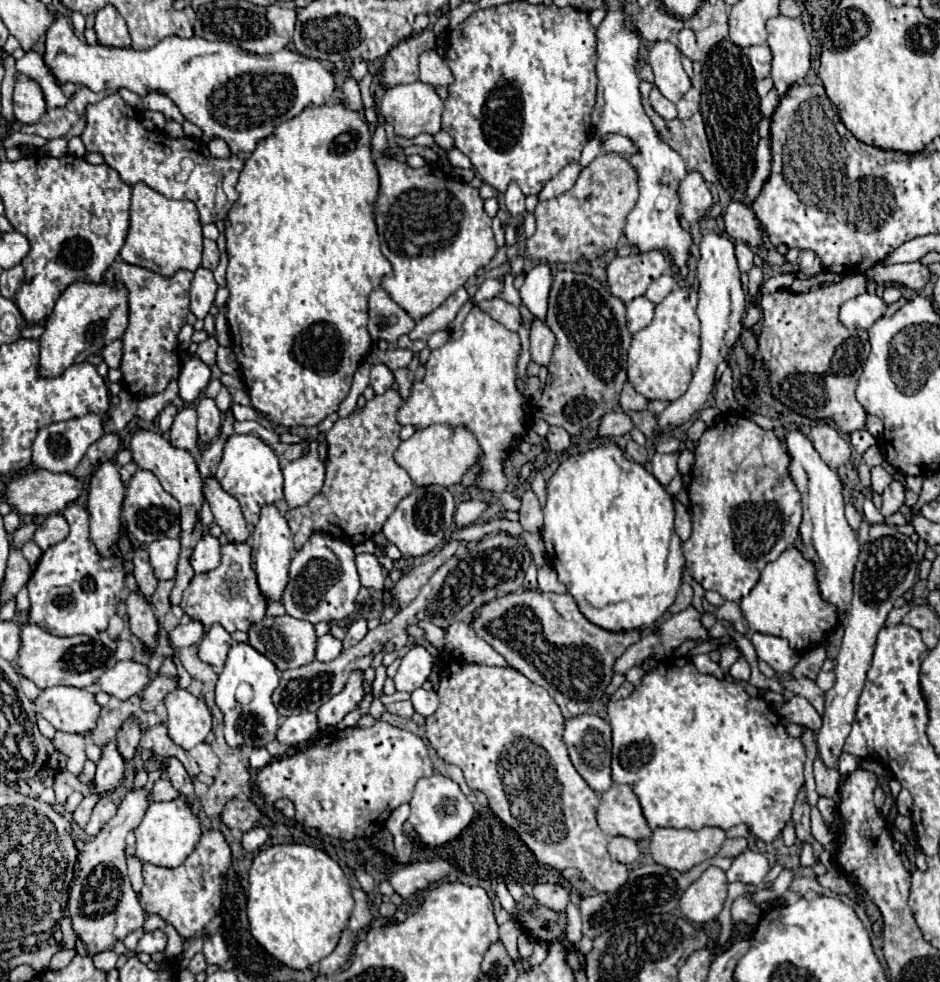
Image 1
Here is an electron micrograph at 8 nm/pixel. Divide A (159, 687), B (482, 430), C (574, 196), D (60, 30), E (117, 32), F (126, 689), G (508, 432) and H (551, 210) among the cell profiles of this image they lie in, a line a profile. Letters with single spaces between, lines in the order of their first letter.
A
B G
C H
D
E
F

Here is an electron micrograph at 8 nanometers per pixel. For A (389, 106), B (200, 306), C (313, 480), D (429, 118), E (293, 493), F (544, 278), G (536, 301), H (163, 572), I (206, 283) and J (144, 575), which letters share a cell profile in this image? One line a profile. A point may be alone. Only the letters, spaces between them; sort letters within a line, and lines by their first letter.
A D
B I
C E
F G
H
J

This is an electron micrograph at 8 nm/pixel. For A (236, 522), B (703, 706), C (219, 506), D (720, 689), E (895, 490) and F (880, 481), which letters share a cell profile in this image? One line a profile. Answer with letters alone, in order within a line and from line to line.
A C
B D
E
F

